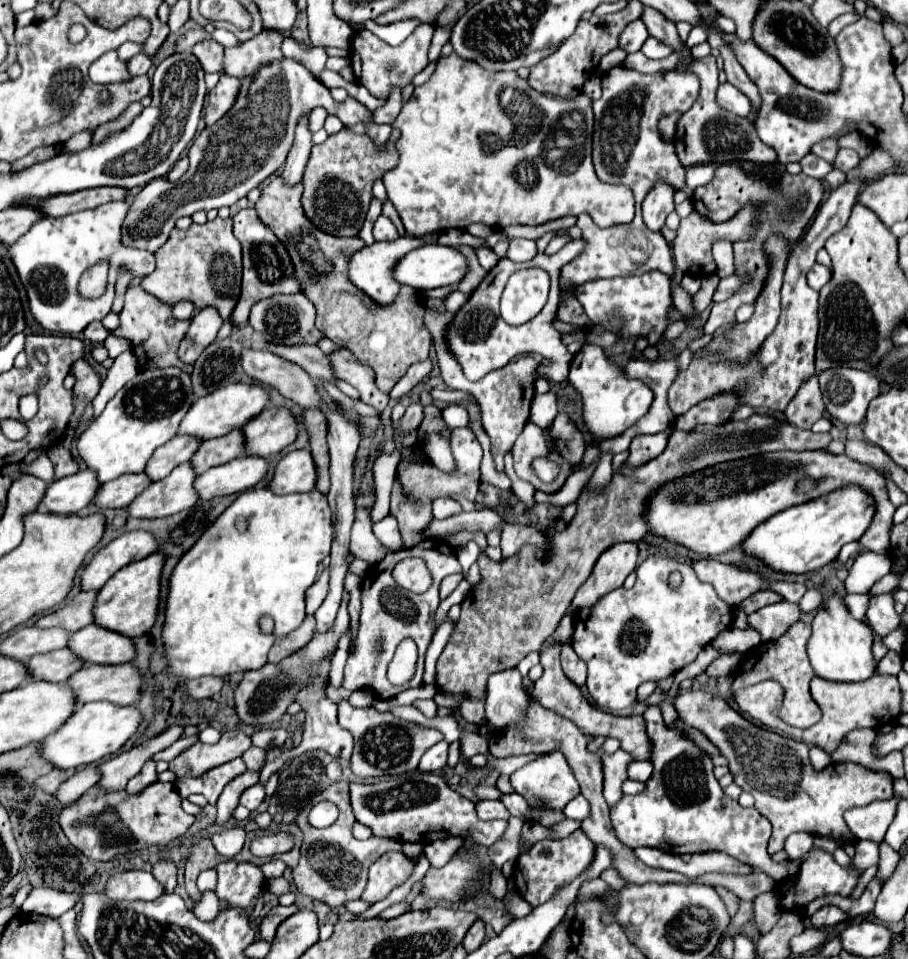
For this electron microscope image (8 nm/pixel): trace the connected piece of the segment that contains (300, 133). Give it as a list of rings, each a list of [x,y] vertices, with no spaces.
[[[307,116],[299,122],[297,126],[297,132],[295,132],[295,142],[293,142],[293,148],[287,156],[287,162],[285,162],[285,168],[281,172],[281,180],[287,184],[287,186],[295,186],[301,182],[303,178],[303,170],[305,170],[305,164],[309,160],[309,152],[311,152],[311,132],[307,128]]]

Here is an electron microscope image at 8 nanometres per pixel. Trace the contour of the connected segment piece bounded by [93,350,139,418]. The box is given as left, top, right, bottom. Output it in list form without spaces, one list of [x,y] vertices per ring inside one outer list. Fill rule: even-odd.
[[[131,350],[119,354],[113,360],[113,366],[107,370],[107,376],[101,382],[101,390],[93,400],[93,408],[95,408],[95,418],[105,410],[105,404],[135,376],[139,374],[139,366],[135,360],[135,354]]]

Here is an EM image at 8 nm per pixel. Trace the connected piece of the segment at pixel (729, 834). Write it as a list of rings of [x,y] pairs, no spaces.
[[[649,706],[643,716],[647,722],[647,736],[651,738],[649,760],[655,770],[641,794],[623,796],[621,802],[611,808],[617,838],[631,848],[649,846],[677,856],[719,850],[741,862],[757,864],[763,872],[783,880],[787,870],[767,854],[771,836],[769,820],[755,808],[741,808],[739,802],[723,794],[723,788],[713,776],[711,756],[695,748],[695,742],[691,742],[687,734],[667,728],[659,706]]]

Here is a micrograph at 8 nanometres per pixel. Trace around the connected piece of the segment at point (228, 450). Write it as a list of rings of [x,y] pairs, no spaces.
[[[233,430],[223,438],[201,442],[199,450],[191,458],[191,464],[195,464],[195,474],[203,474],[205,470],[225,464],[241,454],[243,454],[243,434],[241,430]]]

